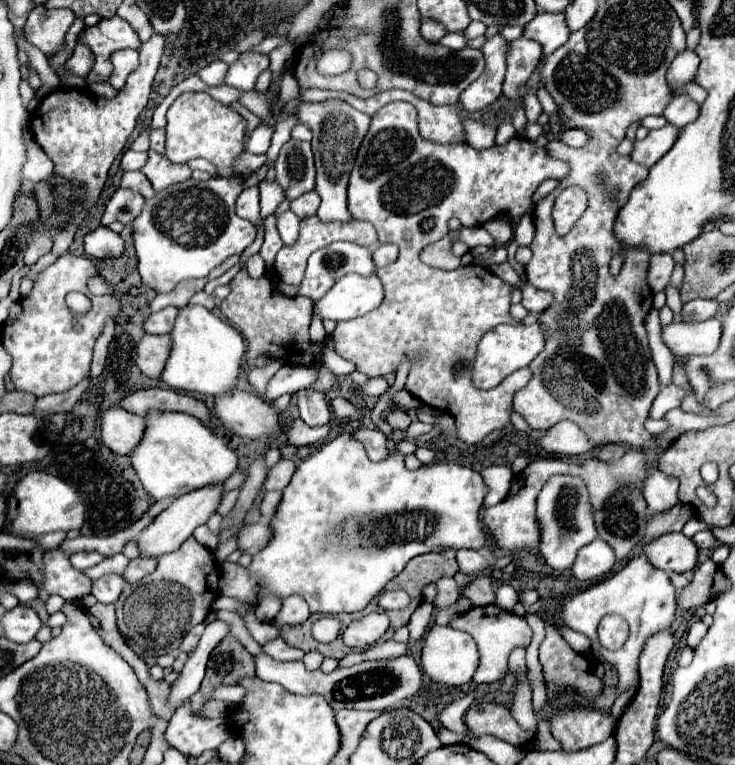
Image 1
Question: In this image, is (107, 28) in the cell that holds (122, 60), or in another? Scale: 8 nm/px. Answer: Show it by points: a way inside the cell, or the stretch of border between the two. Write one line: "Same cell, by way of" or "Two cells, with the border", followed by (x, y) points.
Two cells, with the border (108, 82), (108, 79), (112, 74), (113, 68), (112, 63), (110, 63), (110, 55), (122, 49), (130, 48), (139, 50)

